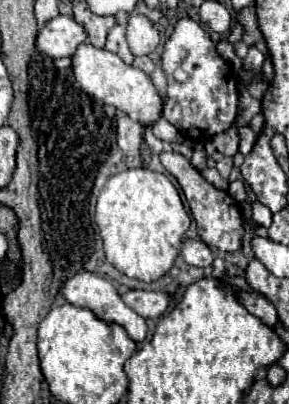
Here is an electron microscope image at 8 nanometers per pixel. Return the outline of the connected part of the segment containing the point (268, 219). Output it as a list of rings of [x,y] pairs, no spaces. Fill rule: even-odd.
[[[254,201],[254,203],[252,203],[252,219],[254,219],[258,225],[268,227],[268,225],[272,223],[272,213],[270,213],[270,209],[268,209],[266,205]]]

